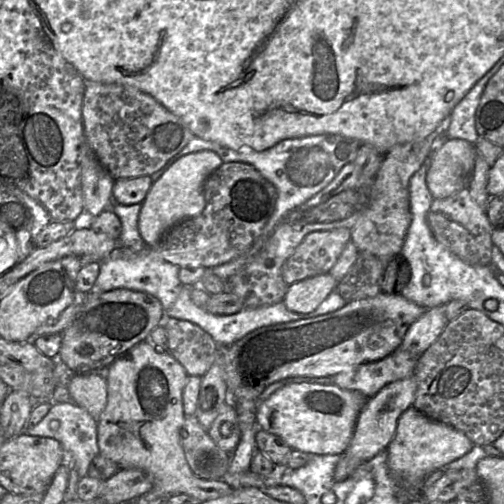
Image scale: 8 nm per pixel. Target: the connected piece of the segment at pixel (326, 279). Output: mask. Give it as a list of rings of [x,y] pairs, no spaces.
[[[330,273],[306,278],[289,285],[282,302],[292,312],[311,313],[336,290],[337,284]]]

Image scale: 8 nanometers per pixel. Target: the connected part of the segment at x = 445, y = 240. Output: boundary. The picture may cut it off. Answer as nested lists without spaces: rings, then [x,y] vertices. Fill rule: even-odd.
[[[468,188],[446,198],[434,199],[426,222],[434,238],[463,262],[472,266],[489,266],[492,263],[491,234],[494,228],[487,218],[485,209],[476,204]]]

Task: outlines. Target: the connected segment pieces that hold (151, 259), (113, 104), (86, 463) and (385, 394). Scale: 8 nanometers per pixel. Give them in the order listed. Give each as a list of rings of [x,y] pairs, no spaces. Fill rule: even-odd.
[[[142,204],[115,205],[113,212],[122,223],[122,232],[118,238],[118,248],[100,263],[100,272],[91,292],[107,292],[115,289],[128,289],[148,293],[156,297],[165,311],[175,303],[183,284],[179,279],[180,268],[159,256],[142,239],[139,233],[139,214]]]
[[[86,82],[82,119],[85,143],[114,181],[151,176],[194,137],[179,117],[153,97],[119,84]]]
[[[52,403],[47,415],[35,426],[26,428],[25,433],[31,436],[49,437],[57,440],[69,460],[74,461],[74,468],[76,468],[79,478],[88,476],[88,469],[93,459],[99,454],[99,447],[97,442],[97,428],[98,421],[96,421],[91,414],[84,408],[72,403]],[[53,420],[59,421],[59,429],[51,430],[50,423]]]
[[[415,375],[384,386],[375,396],[369,398],[358,415],[353,436],[346,451],[336,465],[335,481],[346,480],[361,464],[387,449],[393,439],[400,415],[412,406],[417,390]]]

